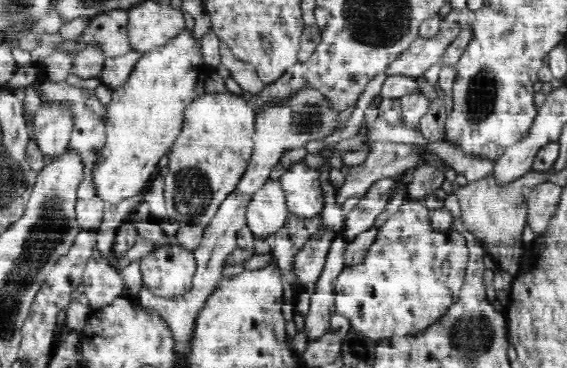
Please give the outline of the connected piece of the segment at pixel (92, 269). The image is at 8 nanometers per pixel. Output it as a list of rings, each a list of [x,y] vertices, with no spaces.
[[[95,252],[84,270],[84,289],[91,310],[113,304],[123,294],[124,280],[117,270],[111,268],[107,258]]]

